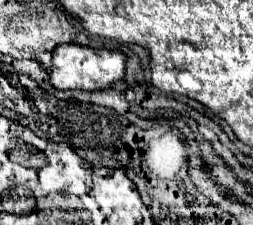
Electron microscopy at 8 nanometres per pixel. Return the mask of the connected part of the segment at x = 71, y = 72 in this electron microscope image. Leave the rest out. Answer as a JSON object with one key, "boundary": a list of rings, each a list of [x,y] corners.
{"boundary":[[[62,44],[52,52],[52,64],[48,68],[50,84],[58,90],[106,90],[112,82],[124,78],[126,56],[118,50],[94,50],[78,44]]]}

